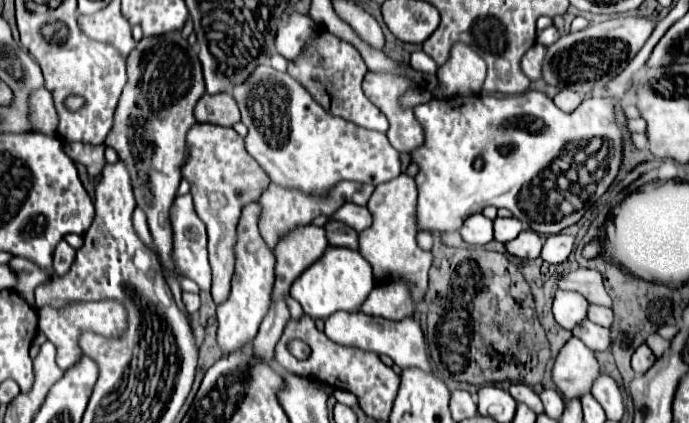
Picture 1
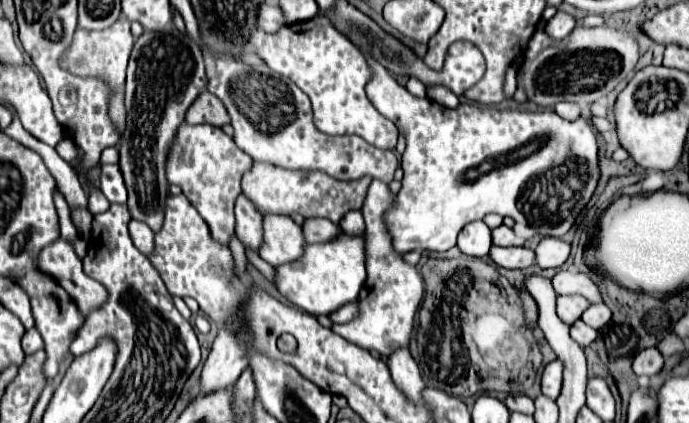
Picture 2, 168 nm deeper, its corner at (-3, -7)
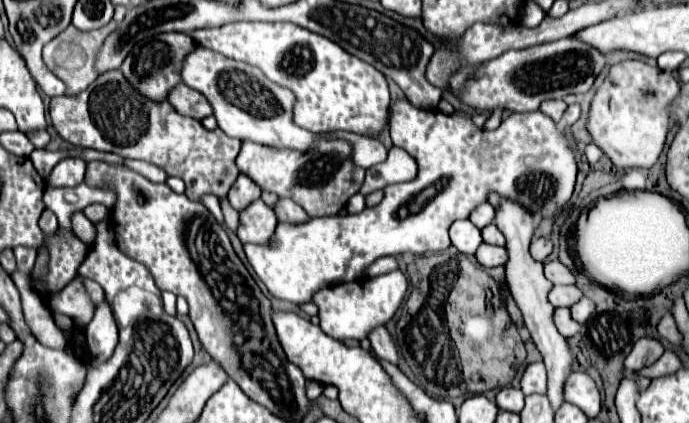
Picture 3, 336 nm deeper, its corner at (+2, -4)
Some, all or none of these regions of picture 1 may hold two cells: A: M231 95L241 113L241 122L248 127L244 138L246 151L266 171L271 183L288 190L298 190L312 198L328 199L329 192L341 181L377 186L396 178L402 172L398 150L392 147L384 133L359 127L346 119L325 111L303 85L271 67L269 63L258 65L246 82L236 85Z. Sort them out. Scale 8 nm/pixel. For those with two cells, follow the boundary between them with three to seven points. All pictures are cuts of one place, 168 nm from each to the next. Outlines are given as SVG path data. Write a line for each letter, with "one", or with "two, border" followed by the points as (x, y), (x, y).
A: one

